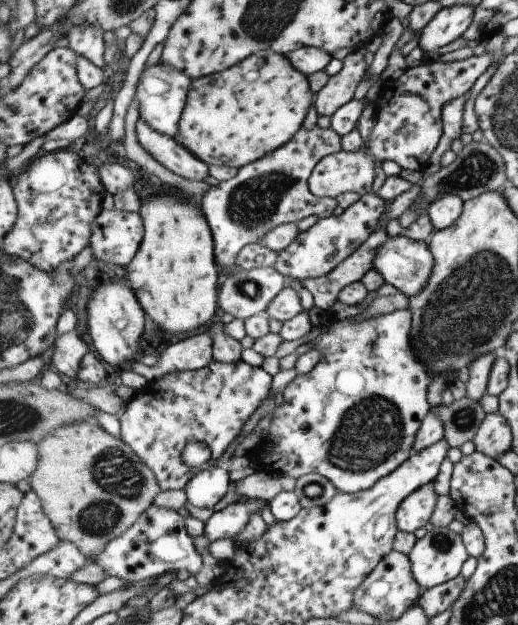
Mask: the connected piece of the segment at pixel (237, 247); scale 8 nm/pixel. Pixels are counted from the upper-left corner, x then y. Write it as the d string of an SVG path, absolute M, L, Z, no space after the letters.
M315 125L311 130L302 127L282 148L278 148L275 152L269 153L258 161L240 168L233 178L209 187L209 190L203 195L202 204L207 220L215 233L216 261L218 265L221 265L221 275L223 277L237 267L237 258L248 244L258 244L273 229L284 224L302 221L310 215L327 218L336 213L336 205L340 205L340 201L334 200L333 197L318 197L312 191L309 180L319 161L330 154L343 150L342 138L331 127L321 128Z

